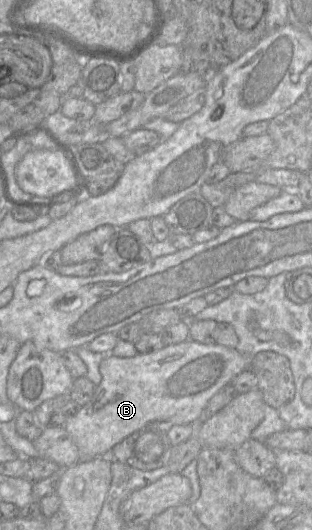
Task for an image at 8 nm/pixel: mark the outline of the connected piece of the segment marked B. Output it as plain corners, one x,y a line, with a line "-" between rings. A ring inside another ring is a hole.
191,339
163,346
161,349
133,357
117,357
108,354
99,365
101,382
96,385
89,402
64,423
63,427
77,446
80,460
109,457
112,448
136,431
158,429
167,433
174,425
196,424
209,399
245,369
251,357
240,354
236,348
216,343
202,344

